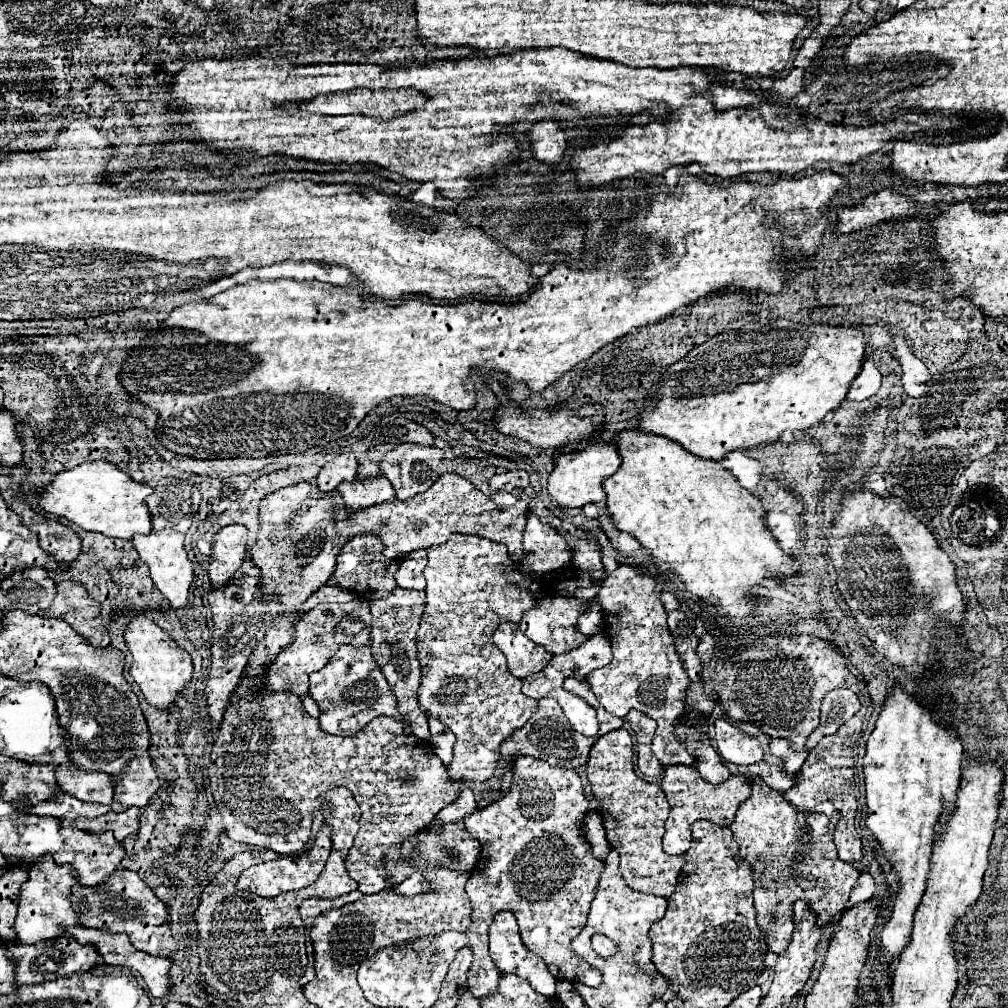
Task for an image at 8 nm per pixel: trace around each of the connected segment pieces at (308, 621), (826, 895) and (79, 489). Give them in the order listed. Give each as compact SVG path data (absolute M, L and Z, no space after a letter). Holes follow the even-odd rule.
M354 599L350 603L324 603L314 607L312 611L304 613L302 619L296 625L296 639L294 643L290 643L286 647L286 651L282 651L274 665L268 669L266 681L268 681L268 689L270 691L290 691L298 697L304 697L308 693L308 675L312 671L322 669L330 657L336 655L336 651L342 645L354 645L354 647L362 647L368 643L370 639L370 609L368 609L368 601L366 599ZM340 619L350 619L350 621L364 621L364 629L356 635L348 635L346 631L338 631L336 625Z
M754 779L750 801L744 801L730 825L734 839L740 845L738 855L752 865L754 875L754 907L756 921L768 935L768 947L780 955L790 943L792 935L792 905L798 899L806 899L814 913L818 913L818 925L834 921L844 911L850 891L856 885L856 869L836 855L834 825L830 817L814 811L814 815L790 807L784 793L770 789L762 779Z
M90 461L74 469L56 473L38 497L44 511L66 517L86 531L102 533L108 537L130 539L134 533L150 533L152 521L144 505L144 499L152 493L152 487L132 481L122 469L108 461Z

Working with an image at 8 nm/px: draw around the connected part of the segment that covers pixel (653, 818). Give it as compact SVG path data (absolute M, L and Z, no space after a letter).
M616 729L598 737L590 749L584 769L592 795L596 801L600 801L598 813L602 817L608 841L612 849L620 853L620 871L624 881L634 891L668 899L674 893L674 885L684 865L684 855L674 857L662 849L664 823L670 807L658 785L652 785L634 773L630 733L626 729Z

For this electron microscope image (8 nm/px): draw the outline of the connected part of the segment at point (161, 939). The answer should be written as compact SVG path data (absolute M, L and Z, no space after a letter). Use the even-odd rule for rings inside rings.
M116 869L108 877L106 883L96 885L96 887L74 885L72 887L72 905L80 917L80 925L110 929L112 933L124 931L124 933L128 933L130 943L138 951L168 957L178 949L176 941L170 933L170 925L166 923L166 915L168 915L166 905L150 891L150 887L134 871ZM84 899L86 899L86 905L84 905Z

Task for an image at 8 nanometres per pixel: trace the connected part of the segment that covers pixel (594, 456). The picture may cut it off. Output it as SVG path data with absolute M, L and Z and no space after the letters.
M590 443L584 449L574 449L570 453L558 455L548 479L548 493L556 499L560 507L584 507L588 503L604 501L602 481L616 473L618 467L620 457L614 443Z

